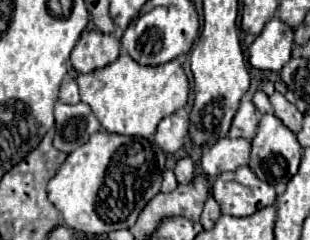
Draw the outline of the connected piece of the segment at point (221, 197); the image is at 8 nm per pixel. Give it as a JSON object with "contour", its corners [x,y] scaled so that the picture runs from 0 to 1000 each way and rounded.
{"contour":[[[803,692],[719,717],[687,758],[687,825],[719,892],[803,900],[855,858],[887,850],[887,792],[842,758]]]}

